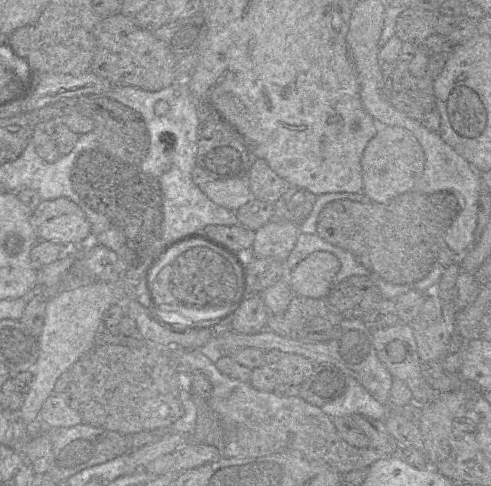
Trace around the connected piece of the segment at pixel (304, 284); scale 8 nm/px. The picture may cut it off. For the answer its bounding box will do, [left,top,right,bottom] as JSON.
[286,252,340,299]

